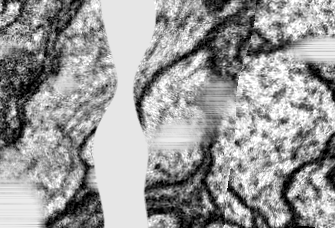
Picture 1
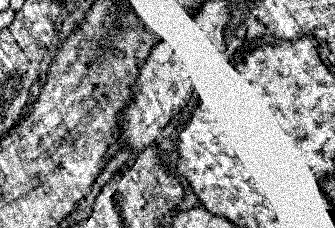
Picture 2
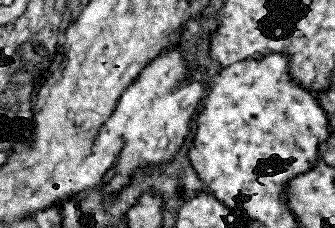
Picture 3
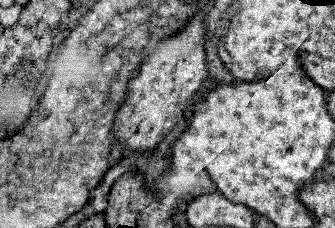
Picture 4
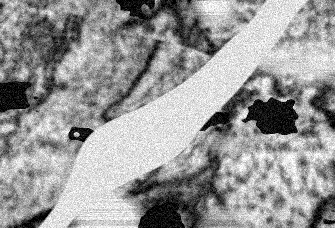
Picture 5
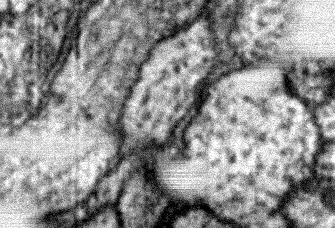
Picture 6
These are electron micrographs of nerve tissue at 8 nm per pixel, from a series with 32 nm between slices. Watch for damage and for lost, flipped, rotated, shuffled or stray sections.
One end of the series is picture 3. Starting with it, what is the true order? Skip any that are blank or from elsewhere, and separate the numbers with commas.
3, 1, 5, 6, 4, 2

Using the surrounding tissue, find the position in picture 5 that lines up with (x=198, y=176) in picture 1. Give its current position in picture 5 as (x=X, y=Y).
(x=203, y=181)

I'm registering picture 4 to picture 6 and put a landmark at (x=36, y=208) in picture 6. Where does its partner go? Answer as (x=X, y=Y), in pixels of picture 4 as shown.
(x=23, y=223)

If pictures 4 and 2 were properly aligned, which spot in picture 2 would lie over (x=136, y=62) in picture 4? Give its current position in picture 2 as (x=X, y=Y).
(x=133, y=65)

